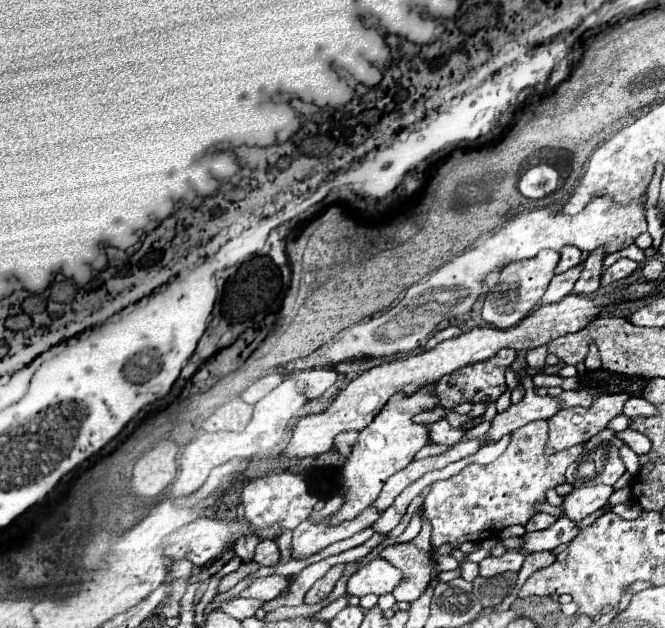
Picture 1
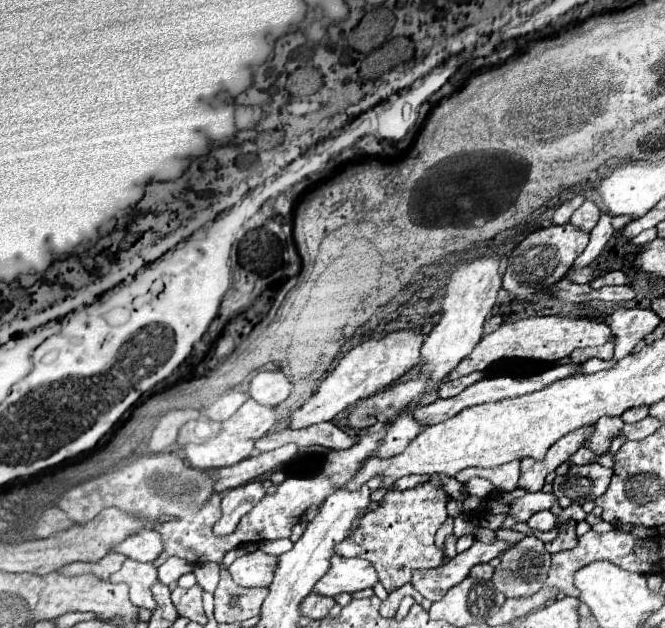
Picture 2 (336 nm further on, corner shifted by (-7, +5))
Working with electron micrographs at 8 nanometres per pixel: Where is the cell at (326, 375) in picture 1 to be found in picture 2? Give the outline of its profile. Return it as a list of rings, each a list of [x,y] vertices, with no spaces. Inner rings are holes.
[[[263,370],[249,384],[251,398],[267,406],[281,404],[291,394],[291,390],[293,382],[281,370]]]

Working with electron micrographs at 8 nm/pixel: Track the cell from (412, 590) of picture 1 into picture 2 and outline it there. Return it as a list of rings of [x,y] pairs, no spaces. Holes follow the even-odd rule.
[[[421,484],[411,490],[389,490],[377,510],[367,512],[361,518],[359,528],[347,540],[335,546],[339,556],[359,556],[367,558],[387,592],[401,588],[411,582],[413,570],[419,568],[437,568],[443,564],[445,554],[433,544],[437,528],[447,520],[447,494],[435,486]]]

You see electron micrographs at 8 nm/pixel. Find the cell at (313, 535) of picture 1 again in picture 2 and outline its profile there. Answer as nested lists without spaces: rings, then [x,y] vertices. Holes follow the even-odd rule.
[[[257,550],[237,558],[229,566],[229,572],[239,586],[269,586],[277,570],[277,560],[277,556]]]

